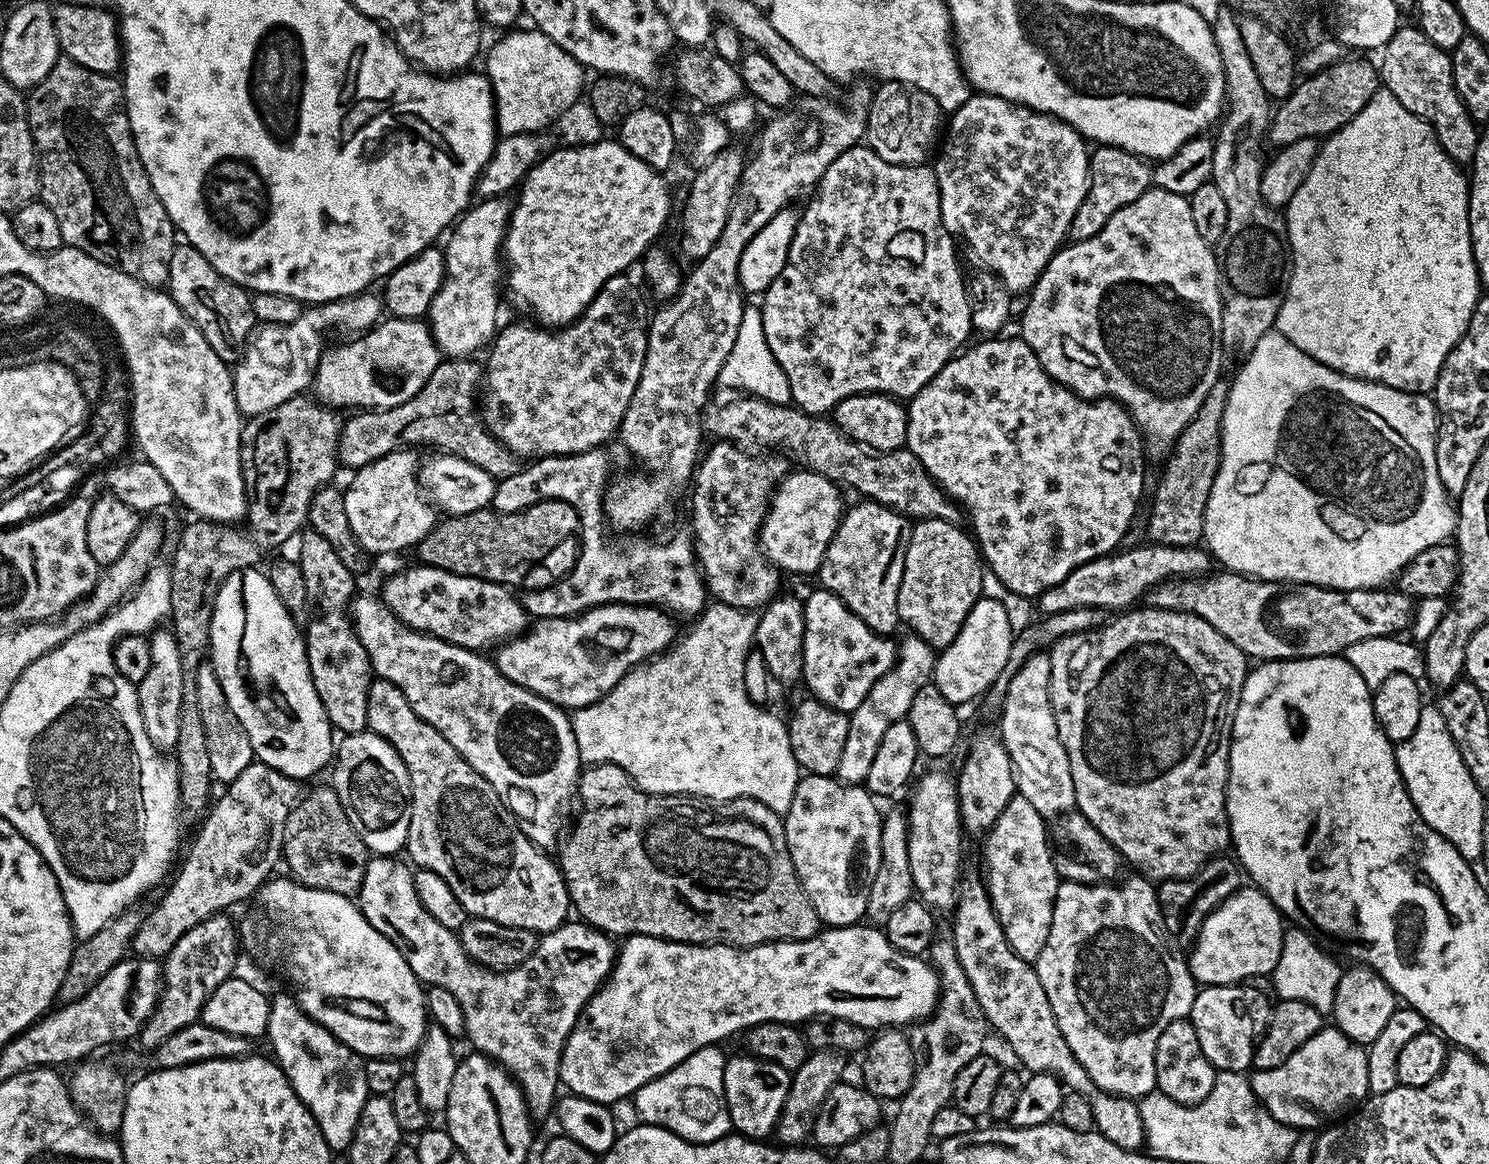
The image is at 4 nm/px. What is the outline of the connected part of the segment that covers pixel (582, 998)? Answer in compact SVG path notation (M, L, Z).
M378 855L369 859L358 893L360 913L367 918L370 926L374 926L374 930L378 930L378 934L382 934L398 949L402 958L406 958L410 970L414 970L421 985L450 990L450 994L454 994L458 1006L462 1006L462 1018L466 1018L466 1040L476 1047L473 1049L479 1055L487 1056L489 1060L496 1061L501 1068L508 1071L508 1075L522 1090L524 1100L528 1103L528 1115L533 1121L540 1122L547 1116L551 1117L558 1100L556 1088L561 1087L560 1059L564 1044L574 1030L584 1005L612 973L618 951L613 937L599 932L597 928L589 928L583 922L565 922L537 939L534 954L530 954L526 962L505 972L495 972L471 960L459 935L453 929L442 926L442 922L430 918L430 914L426 914L426 906L422 906L418 890L414 890L413 869L401 860Z

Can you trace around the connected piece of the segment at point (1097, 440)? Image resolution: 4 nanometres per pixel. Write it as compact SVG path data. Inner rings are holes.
M984 338L981 339L984 340L981 344L973 343L965 347L942 366L942 370L930 383L922 386L917 396L912 397L907 405L906 446L918 458L918 462L926 466L928 473L936 479L937 486L960 505L966 520L972 523L970 532L979 545L979 552L986 568L993 571L1002 585L1008 587L1014 594L1036 598L1050 586L1058 586L1058 582L1062 582L1062 578L1066 578L1066 574L1070 574L1078 566L1097 560L1099 556L1109 555L1121 547L1120 539L1127 534L1128 527L1136 516L1140 496L1145 495L1143 476L1146 471L1144 465L1146 444L1135 420L1132 419L1131 412L1119 400L1111 398L1085 400L1084 397L1077 396L1064 384L1057 384L1048 377L1042 362L1038 362L1034 350L1030 350L1030 346L1023 338L1000 339L1004 338Z

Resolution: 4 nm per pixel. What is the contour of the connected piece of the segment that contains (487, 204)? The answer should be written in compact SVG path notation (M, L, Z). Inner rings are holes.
M497 198L494 200L481 199L479 202L473 203L471 207L465 211L464 215L456 221L454 227L451 229L450 235L447 237L448 245L443 245L442 251L444 254L444 281L438 290L438 294L434 294L434 302L430 302L430 310L428 311L427 319L430 321L432 329L432 337L434 338L441 353L448 358L472 358L477 354L476 351L480 347L491 345L497 331L498 323L496 324L496 315L500 312L500 292L502 296L502 288L496 283L501 283L502 280L502 249L504 246L504 233L508 231L508 219L512 217L512 204L507 199Z

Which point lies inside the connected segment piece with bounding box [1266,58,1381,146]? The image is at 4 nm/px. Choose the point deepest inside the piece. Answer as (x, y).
(1319, 105)

